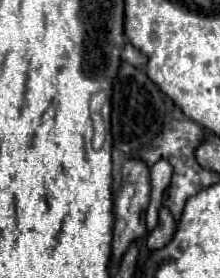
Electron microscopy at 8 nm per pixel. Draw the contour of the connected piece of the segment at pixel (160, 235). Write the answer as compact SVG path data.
M161 205L161 209L159 209L159 223L157 223L157 227L149 233L149 237L147 237L147 247L149 247L149 249L161 249L163 245L169 243L173 231L175 231L175 219L173 219L171 211L169 211L165 205Z

